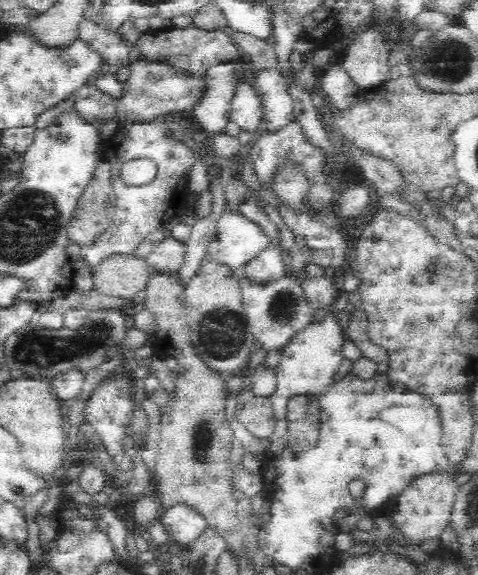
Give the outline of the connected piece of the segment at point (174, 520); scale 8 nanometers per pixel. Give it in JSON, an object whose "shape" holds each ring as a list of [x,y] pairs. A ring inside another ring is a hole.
{"shape":[[[173,505],[163,511],[159,521],[171,540],[190,546],[206,529],[203,517],[187,505]]]}

